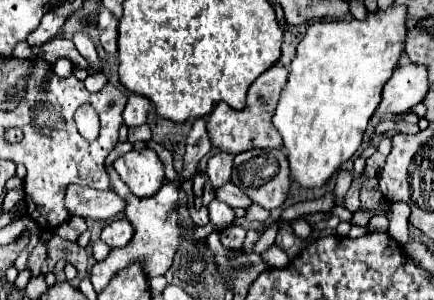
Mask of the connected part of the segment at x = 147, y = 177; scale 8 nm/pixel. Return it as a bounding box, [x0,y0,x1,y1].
[114,149,164,197]

